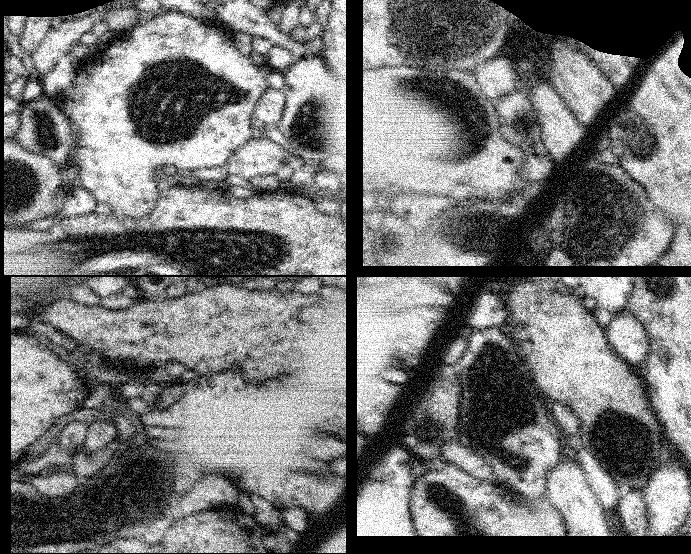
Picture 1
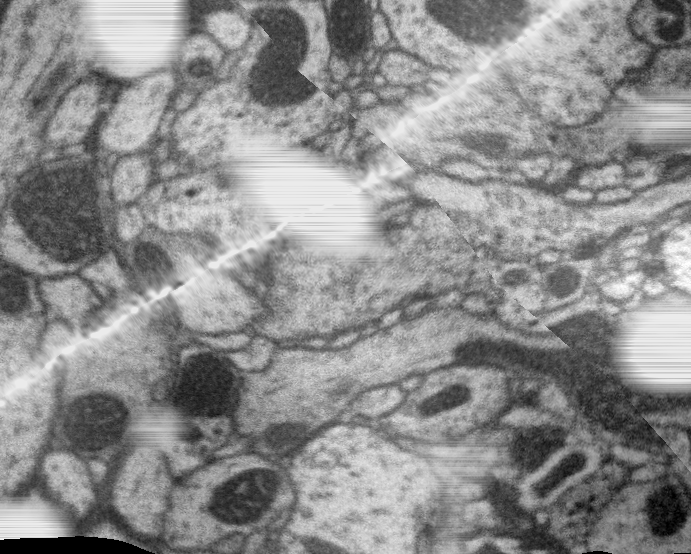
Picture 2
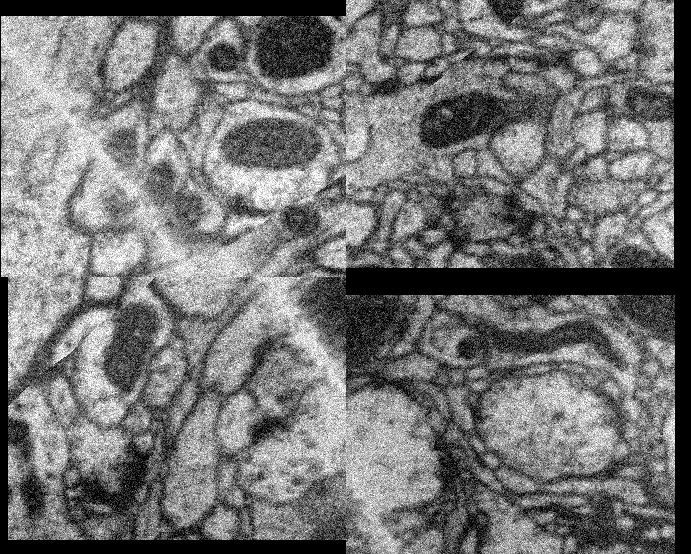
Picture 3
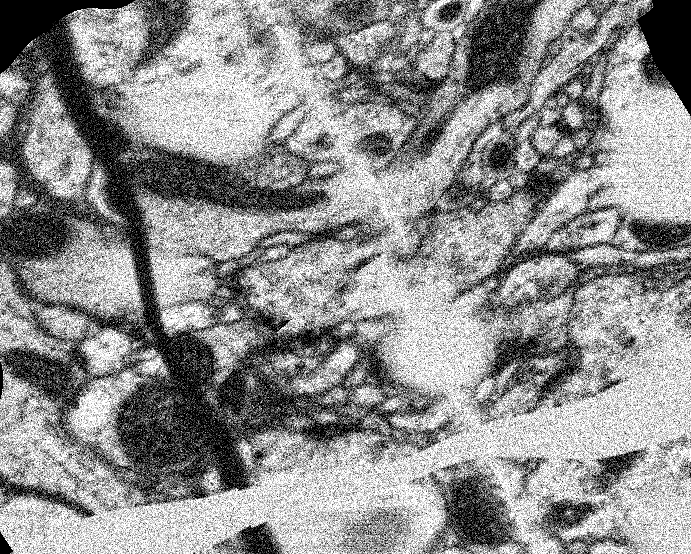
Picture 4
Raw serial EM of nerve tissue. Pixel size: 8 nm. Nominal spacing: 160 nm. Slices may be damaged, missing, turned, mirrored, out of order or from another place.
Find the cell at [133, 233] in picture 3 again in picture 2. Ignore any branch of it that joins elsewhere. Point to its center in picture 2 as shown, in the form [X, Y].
[63, 298]

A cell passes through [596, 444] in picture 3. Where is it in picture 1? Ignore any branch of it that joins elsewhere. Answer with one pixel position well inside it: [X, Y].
[224, 538]

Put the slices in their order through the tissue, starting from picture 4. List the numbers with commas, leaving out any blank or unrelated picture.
4, 2, 1, 3

